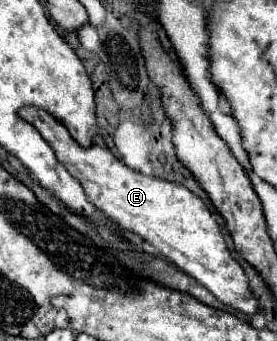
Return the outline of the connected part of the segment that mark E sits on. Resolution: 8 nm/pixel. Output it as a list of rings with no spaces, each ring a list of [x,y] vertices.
[[[24,107],[20,111],[20,117],[30,121],[40,131],[40,135],[54,149],[58,161],[66,167],[66,171],[80,181],[88,201],[106,217],[116,221],[122,229],[132,231],[146,243],[154,245],[158,253],[174,261],[186,275],[194,277],[200,285],[212,291],[224,305],[230,305],[232,309],[246,315],[254,315],[260,311],[258,299],[250,291],[250,283],[242,265],[230,255],[220,225],[198,195],[194,195],[184,185],[170,183],[158,177],[146,177],[126,167],[104,145],[96,143],[90,149],[80,147],[70,137],[68,129],[46,111]]]

